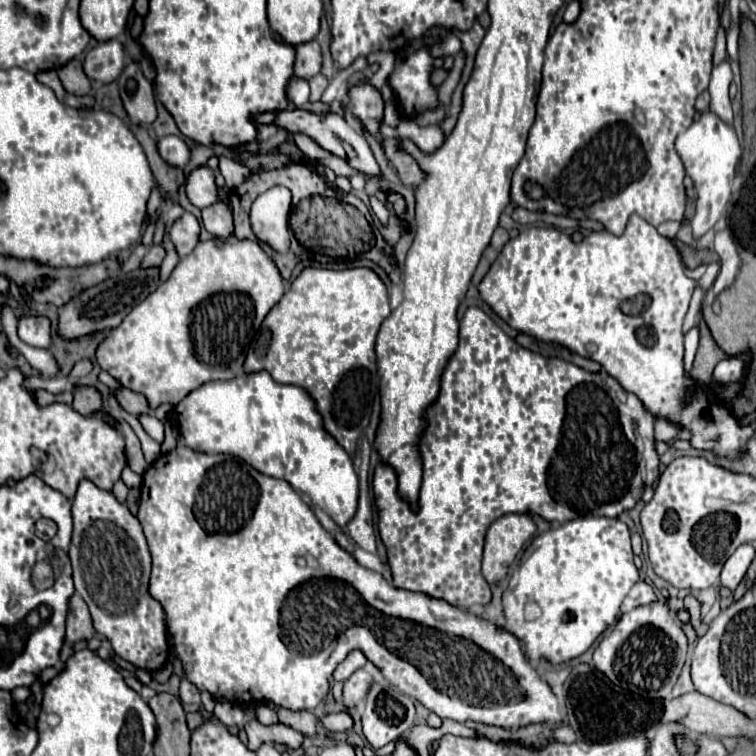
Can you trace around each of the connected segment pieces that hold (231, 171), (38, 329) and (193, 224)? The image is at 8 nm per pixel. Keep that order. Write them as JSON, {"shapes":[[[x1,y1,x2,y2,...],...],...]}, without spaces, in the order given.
{"shapes":[[[221,157,219,159,219,171,221,171,221,175,223,175,223,179,225,179,229,189,239,187,247,179,247,175,249,175,247,167,239,165,237,161,233,161,229,157]],[[29,317,19,321,19,337,31,345,31,347,41,347,47,349,51,345,51,335,49,335,49,321,45,317]],[[187,211,171,225,169,239,173,241,179,257,185,257,195,249,195,245,199,243,199,229,201,229,199,221]]]}

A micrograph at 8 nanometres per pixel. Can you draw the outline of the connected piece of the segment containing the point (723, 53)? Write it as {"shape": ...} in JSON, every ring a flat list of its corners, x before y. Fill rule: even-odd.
{"shape":[[719,27,717,31,717,45,715,45,715,53,713,53,713,65,719,65,721,61,725,61,727,57,727,49,725,49,725,29]]}

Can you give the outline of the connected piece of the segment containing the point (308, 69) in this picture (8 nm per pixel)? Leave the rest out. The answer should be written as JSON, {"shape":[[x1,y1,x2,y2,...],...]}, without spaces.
{"shape":[[313,39,313,41,297,45,295,51,297,51,295,77,311,79,313,75,317,75,319,69,321,69,321,49,319,49,319,43]]}

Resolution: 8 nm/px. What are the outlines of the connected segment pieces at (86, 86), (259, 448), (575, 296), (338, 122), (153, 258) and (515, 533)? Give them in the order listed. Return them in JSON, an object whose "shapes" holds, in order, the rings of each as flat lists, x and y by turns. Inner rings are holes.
{"shapes":[[[73,59,63,69,59,69,57,73,59,73,59,79,61,79,67,93,71,93,71,95,87,95,91,91,91,81,85,77,81,61]],[[267,371,255,375,241,375,231,381,211,381,191,391,173,411,177,413,179,433,185,443,203,453,227,453,243,459,259,473,285,479,293,489,305,491,317,507,321,507,339,527,345,527,355,517,359,481,353,469,351,455,323,431,321,417,309,393,295,385,277,385]],[[639,215,629,217,627,229,621,237,615,237,607,231,597,231,589,233,579,243,555,227,529,227,505,243,489,273,479,283,481,297,509,327,519,333,533,335,539,341,559,343,581,357,597,361,613,379,623,385,623,389,635,393,643,401,645,409,655,417,667,417,669,421,679,423,683,429,689,429,693,435,693,447,735,457,739,447,753,435,755,425,741,427,729,409,727,419,715,421,711,417,709,397,703,397,701,391,695,393,695,381,685,379,683,375,681,325,693,291,695,281,683,273,675,243,663,237],[635,293,651,293,651,309,647,309,643,317,623,317,623,313,619,313,619,301,623,301,623,297,635,297]],[[287,109,283,113,263,113,263,117,255,117,255,121,259,123,275,123,279,127,285,127,289,131,290,137,295,133,305,133,309,135,319,147,323,147,325,151,329,151,331,155,347,161,355,171,369,175,369,177,379,177,381,169,371,153,369,143,365,141,365,137,357,131,353,131,343,117,335,115,335,113,311,113,311,111,303,111,303,109]],[[163,243,161,245,151,245,149,247,149,251,147,251,147,255,143,257,143,263,141,263,141,269,149,269,149,267,159,267,161,263,163,263,163,259,165,259,165,247,163,247]],[[503,515,485,535,483,577,489,585,499,585,513,565,523,545,535,535,535,523,529,515]]]}

